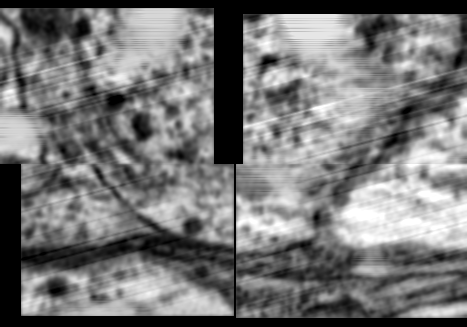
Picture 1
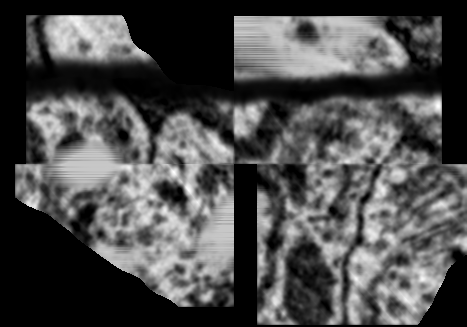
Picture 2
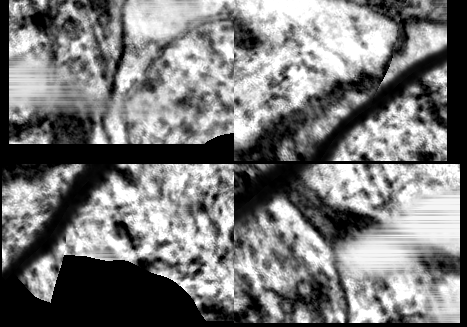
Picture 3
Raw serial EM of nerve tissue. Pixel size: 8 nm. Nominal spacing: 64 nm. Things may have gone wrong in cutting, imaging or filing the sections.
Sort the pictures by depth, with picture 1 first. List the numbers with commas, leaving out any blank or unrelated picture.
1, 3, 2

